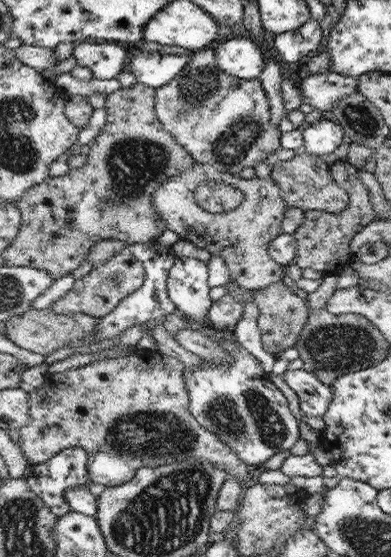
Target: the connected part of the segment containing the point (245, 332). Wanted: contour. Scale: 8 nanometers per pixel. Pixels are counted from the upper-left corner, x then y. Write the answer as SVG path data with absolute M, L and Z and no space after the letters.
M245 299L243 312L242 319L237 323L233 334L243 348L249 348L249 352L253 352L253 356L257 356L257 360L265 364L265 372L271 372L277 357L263 350L263 340L258 328L258 305L252 300Z

